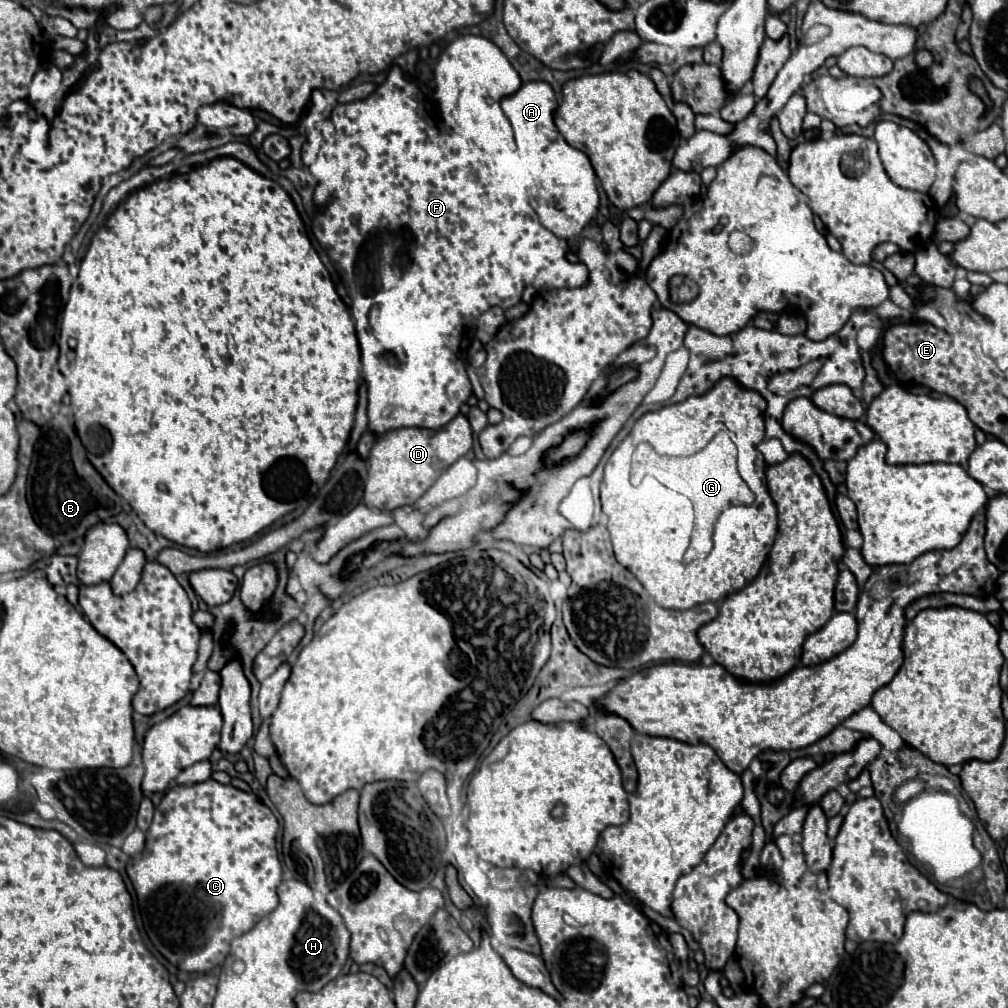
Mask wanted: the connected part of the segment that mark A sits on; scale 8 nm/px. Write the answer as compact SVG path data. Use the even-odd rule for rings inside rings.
M525 82L513 96L503 98L501 102L505 116L513 126L517 150L525 166L529 202L547 230L551 230L557 238L569 240L577 236L597 214L599 194L589 156L569 146L553 122L557 106L555 92L547 82Z

